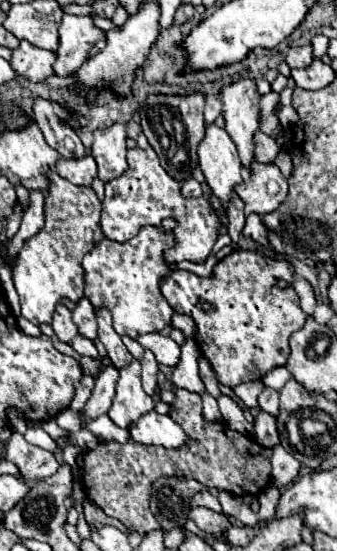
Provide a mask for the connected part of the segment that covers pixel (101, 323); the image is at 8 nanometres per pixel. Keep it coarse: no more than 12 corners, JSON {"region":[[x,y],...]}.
{"region":[[106,309],[96,311],[98,339],[116,369],[126,367],[132,355],[112,329]]}

